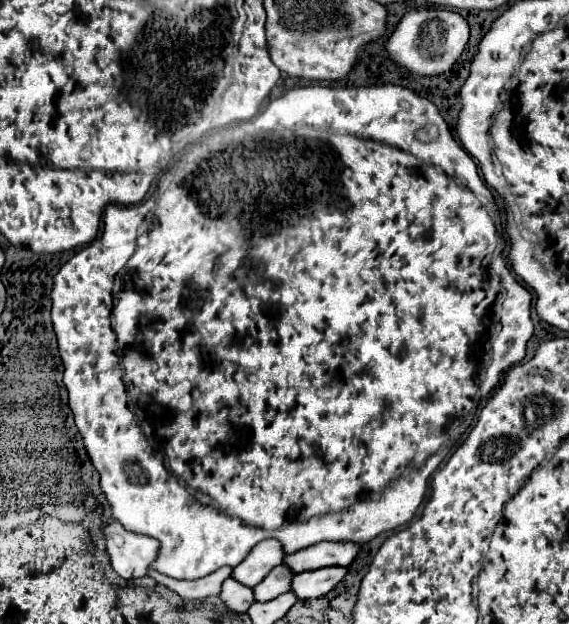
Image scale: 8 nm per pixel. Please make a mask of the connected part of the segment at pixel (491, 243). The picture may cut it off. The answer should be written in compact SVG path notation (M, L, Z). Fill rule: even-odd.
M310 85L292 89L286 95L270 101L266 113L260 115L260 121L288 121L284 127L304 123L326 131L302 127L248 135L238 133L236 125L206 137L186 153L186 175L180 179L176 177L176 181L156 197L154 207L148 203L108 205L102 235L80 249L56 273L50 295L58 351L66 367L64 383L68 389L70 409L74 411L74 421L82 433L86 451L100 473L100 487L112 505L114 517L124 525L126 531L150 535L160 541L160 553L154 561L154 569L174 579L200 579L222 565L236 567L242 559L246 559L252 545L258 545L270 537L278 539L286 553L296 553L320 541L368 543L384 531L392 531L410 523L420 503L424 503L432 474L449 454L452 445L469 428L480 402L490 395L512 365L524 359L526 343L534 333L534 323L530 317L532 293L516 279L502 255L507 240L503 235L501 211L494 201L494 195L480 179L474 159L452 137L448 123L432 101L400 85ZM286 219L302 221L288 223ZM116 273L118 303L114 307L114 329L118 335L120 358L116 353L116 335L112 331L112 287ZM490 315L493 315L492 322L495 323L489 326L491 331L488 336L486 331ZM120 359L124 365L124 382ZM128 393L136 405L137 415L152 427L157 445L150 445L140 431L134 410L126 405ZM420 463L422 473L416 473L414 467Z

